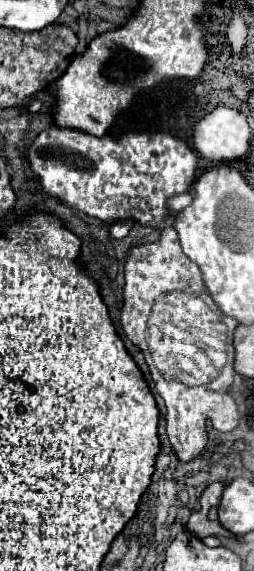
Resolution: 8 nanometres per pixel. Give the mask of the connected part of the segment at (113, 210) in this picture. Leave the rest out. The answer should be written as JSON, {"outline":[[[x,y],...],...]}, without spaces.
{"outline":[[[50,126],[38,134],[28,156],[46,194],[104,222],[134,220],[142,226],[158,226],[170,216],[166,200],[188,192],[198,166],[188,144],[166,132],[128,132],[116,140]]]}

